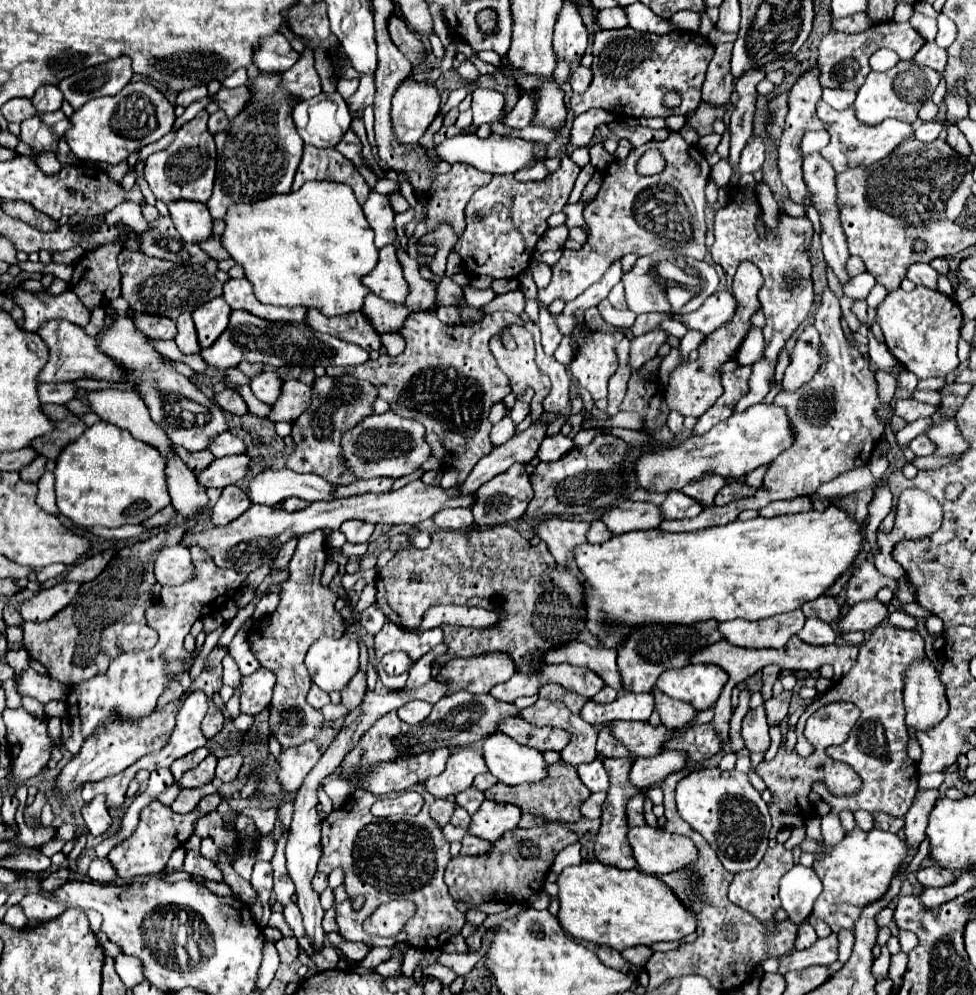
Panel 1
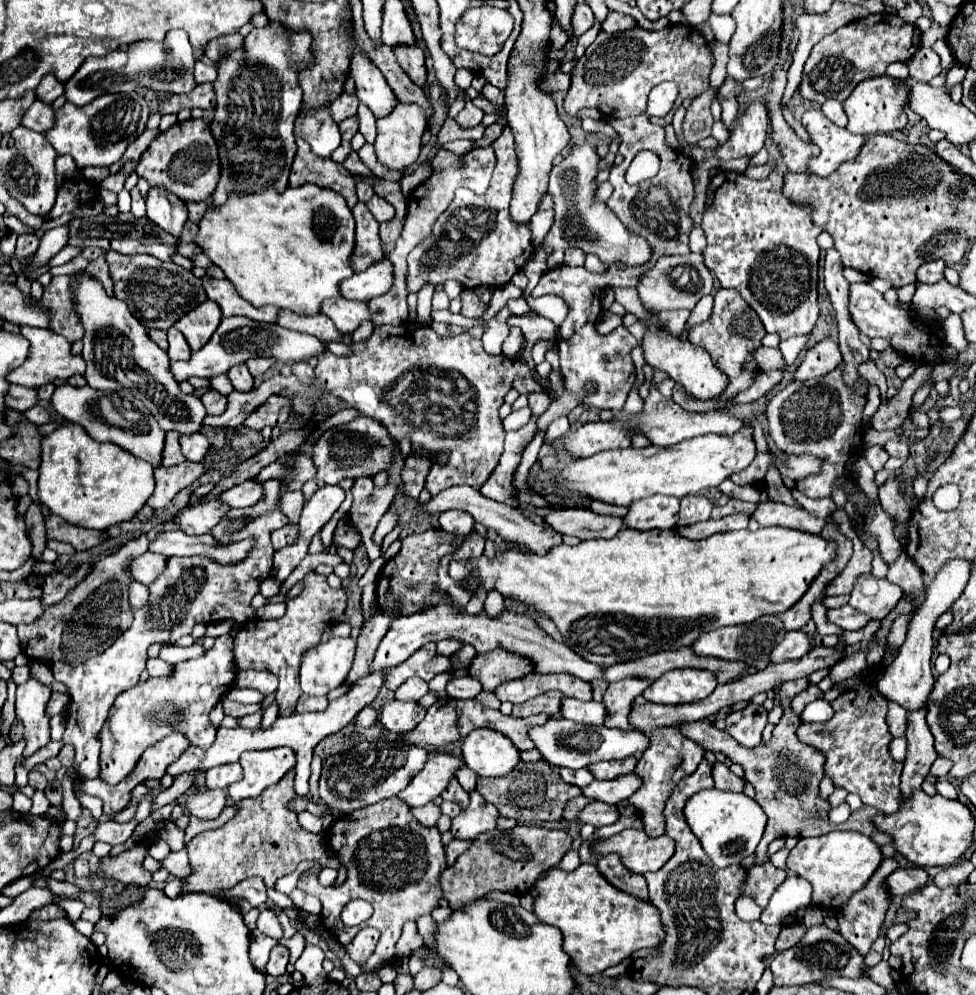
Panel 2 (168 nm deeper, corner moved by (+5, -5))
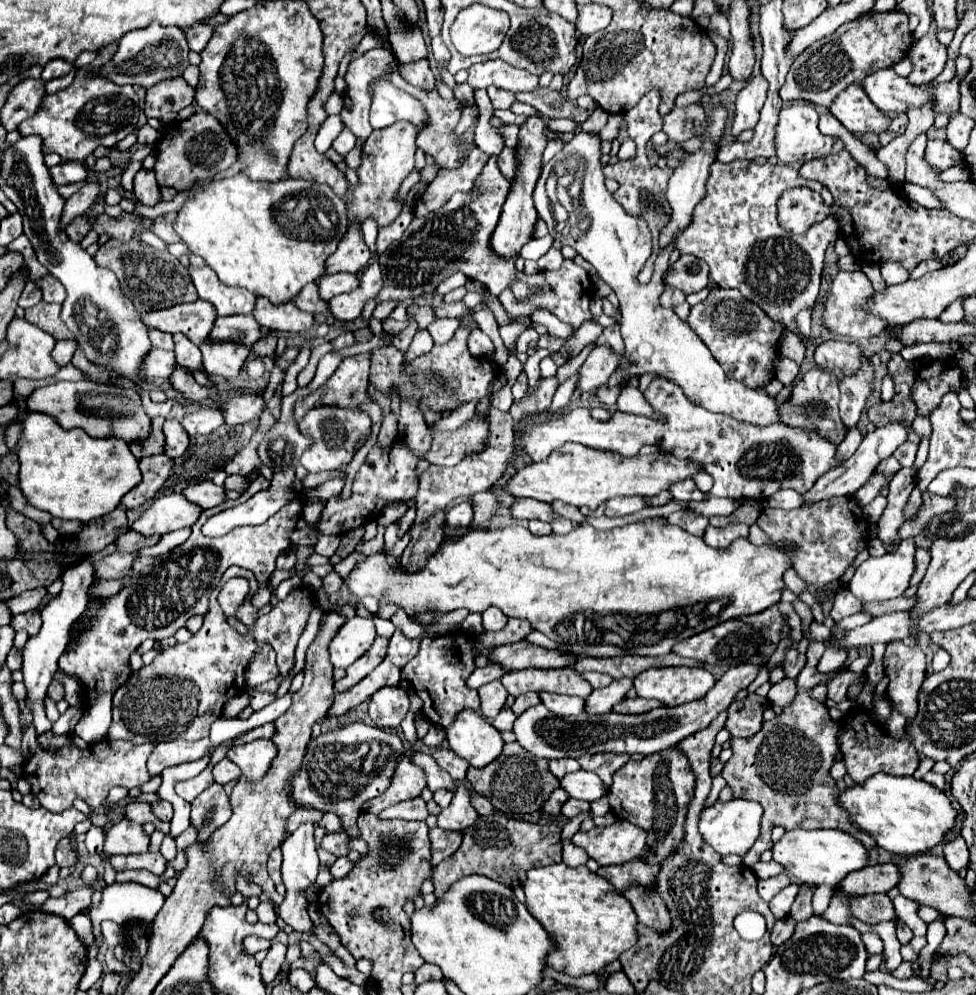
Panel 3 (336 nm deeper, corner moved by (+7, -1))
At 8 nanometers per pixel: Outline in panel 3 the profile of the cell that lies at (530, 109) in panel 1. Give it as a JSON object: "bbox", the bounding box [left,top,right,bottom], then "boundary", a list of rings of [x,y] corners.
{"bbox":[377,156,529,300],"boundary":[[[499,156],[489,158],[473,184],[475,192],[455,192],[441,210],[427,214],[425,218],[413,218],[403,236],[385,250],[381,256],[383,288],[377,300],[407,300],[433,292],[455,272],[463,272],[469,280],[481,282],[493,296],[499,296],[505,288],[511,288],[515,298],[525,298],[529,294],[527,282],[515,278],[517,256],[503,258],[491,248],[491,236],[497,228],[501,206],[511,184],[499,170],[497,160]]]}

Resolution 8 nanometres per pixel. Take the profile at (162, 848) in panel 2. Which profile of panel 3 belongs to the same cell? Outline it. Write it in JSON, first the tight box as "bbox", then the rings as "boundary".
{"bbox":[160,836,176,862],"boundary":[[[165,836],[160,847],[160,853],[163,854],[167,862],[173,860],[176,856],[175,839],[171,836]]]}

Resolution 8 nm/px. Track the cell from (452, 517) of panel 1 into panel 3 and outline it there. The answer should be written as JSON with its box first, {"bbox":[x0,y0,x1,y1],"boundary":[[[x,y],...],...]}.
{"bbox":[445,502,473,530],"boundary":[[[459,502],[459,504],[455,504],[447,510],[447,520],[445,522],[451,530],[467,530],[471,520],[473,520],[471,514],[473,514],[473,510],[471,510],[469,502]]]}

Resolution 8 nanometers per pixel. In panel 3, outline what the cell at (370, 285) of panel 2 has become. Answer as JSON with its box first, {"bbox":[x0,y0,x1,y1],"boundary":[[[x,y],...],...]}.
{"bbox":[319,274,359,300],"boundary":[[[327,274],[325,278],[321,278],[319,282],[319,294],[323,300],[331,300],[333,296],[351,292],[359,286],[359,276],[357,274]]]}

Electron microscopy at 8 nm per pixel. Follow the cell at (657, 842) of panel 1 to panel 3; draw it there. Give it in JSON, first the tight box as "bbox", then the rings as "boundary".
{"bbox":[571,820,651,866],"boundary":[[[617,820],[611,826],[595,826],[589,832],[577,832],[571,842],[581,846],[599,866],[627,864],[635,858],[647,858],[651,852],[645,830],[627,820]]]}

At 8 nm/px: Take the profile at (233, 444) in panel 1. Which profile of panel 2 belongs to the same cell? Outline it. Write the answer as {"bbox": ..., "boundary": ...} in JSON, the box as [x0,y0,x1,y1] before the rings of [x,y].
{"bbox":[179,434,209,462],"boundary":[[[179,434],[179,444],[185,460],[199,462],[209,450],[209,440],[203,434]]]}

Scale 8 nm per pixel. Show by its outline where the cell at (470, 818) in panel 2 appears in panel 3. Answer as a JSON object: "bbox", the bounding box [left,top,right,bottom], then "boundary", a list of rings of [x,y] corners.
{"bbox":[437,786,479,832],"boundary":[[[459,786],[451,804],[447,808],[443,808],[441,814],[437,816],[437,826],[443,830],[463,832],[465,828],[473,826],[477,822],[477,818],[479,818],[479,812],[471,804],[471,794],[469,794],[467,786]]]}

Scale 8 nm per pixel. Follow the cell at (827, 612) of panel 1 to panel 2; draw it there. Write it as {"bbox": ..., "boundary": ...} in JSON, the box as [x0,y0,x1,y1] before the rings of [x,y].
{"bbox":[829,604,871,630],"boundary":[[[845,604],[841,608],[835,608],[835,610],[829,610],[829,622],[841,626],[843,630],[859,630],[869,620],[871,620],[869,614],[863,614],[863,612],[855,610],[855,608],[851,608],[849,604]]]}

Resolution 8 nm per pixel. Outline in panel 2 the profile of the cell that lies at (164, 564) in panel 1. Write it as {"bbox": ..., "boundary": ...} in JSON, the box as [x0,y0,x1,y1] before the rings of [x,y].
{"bbox":[129,552,165,584],"boundary":[[[145,552],[139,558],[135,558],[129,564],[129,574],[133,580],[141,582],[141,584],[151,584],[165,568],[165,556],[161,554],[153,554],[153,552]]]}

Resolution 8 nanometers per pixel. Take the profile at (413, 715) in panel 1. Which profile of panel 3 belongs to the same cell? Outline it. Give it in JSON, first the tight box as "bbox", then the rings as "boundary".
{"bbox":[369,686,411,728],"boundary":[[[385,686],[385,690],[373,694],[369,704],[369,716],[379,728],[397,728],[405,720],[409,706],[411,702],[403,688]]]}

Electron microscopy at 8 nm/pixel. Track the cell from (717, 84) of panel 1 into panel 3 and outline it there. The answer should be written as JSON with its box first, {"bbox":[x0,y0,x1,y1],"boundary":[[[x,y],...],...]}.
{"bbox":[663,104,709,142],"boundary":[[[701,104],[673,108],[663,118],[663,132],[669,136],[669,140],[675,142],[685,142],[693,136],[699,136],[705,126],[709,126],[709,114],[703,110]]]}

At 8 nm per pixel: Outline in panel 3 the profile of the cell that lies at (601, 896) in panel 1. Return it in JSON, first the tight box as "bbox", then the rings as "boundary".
{"bbox":[523,862,637,976],"boundary":[[[563,862],[543,868],[533,868],[523,884],[527,910],[555,936],[557,948],[549,956],[549,966],[567,976],[595,974],[615,962],[621,952],[637,944],[637,914],[633,906],[587,866],[569,868]]]}

